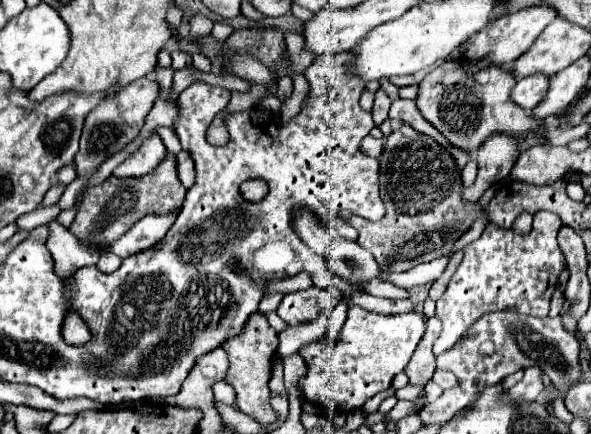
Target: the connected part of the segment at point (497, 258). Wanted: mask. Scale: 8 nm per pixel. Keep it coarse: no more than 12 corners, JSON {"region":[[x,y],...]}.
{"region":[[560,217],[490,222],[436,301],[434,355],[484,313],[548,315]]}

